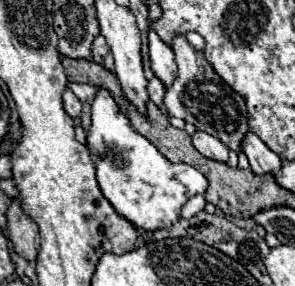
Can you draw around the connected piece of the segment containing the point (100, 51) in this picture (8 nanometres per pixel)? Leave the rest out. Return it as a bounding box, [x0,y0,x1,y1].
[93,34,109,64]

